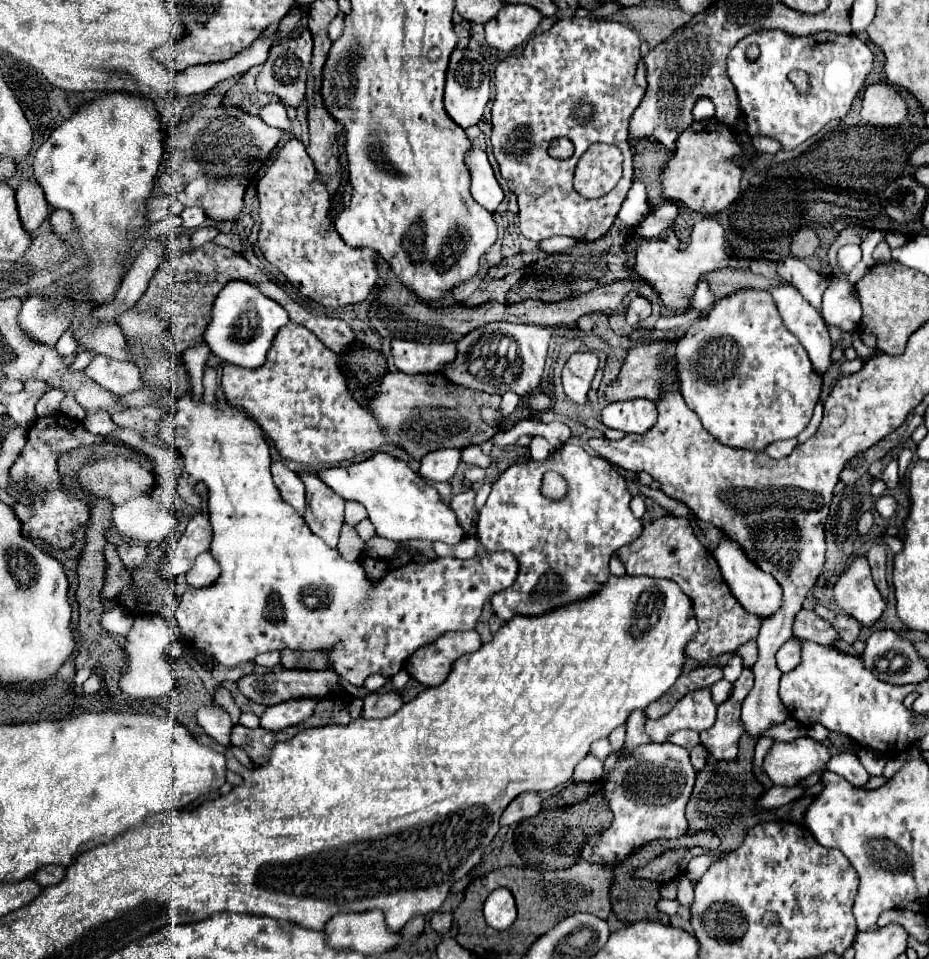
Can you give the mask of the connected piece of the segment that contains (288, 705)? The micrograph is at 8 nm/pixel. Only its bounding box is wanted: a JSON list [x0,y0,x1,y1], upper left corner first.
[261,700,317,732]

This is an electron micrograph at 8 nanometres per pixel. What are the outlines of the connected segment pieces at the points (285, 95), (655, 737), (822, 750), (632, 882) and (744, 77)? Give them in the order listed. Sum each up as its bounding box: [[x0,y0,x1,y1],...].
[[257,30,313,106],[645,688,717,742],[763,736,831,786],[611,836,697,924],[727,28,873,150]]

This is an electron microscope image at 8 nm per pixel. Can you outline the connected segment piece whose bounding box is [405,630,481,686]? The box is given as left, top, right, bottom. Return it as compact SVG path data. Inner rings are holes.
M475 630L457 634L447 632L445 636L441 636L441 640L437 640L437 644L429 644L429 648L419 648L405 664L405 670L425 686L439 686L441 682L445 682L455 660L479 648L481 638Z

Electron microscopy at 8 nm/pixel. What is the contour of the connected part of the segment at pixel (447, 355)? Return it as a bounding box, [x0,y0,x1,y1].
[391,340,455,374]

